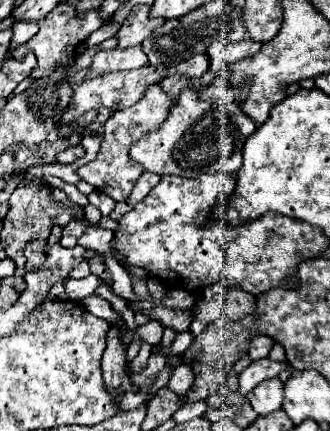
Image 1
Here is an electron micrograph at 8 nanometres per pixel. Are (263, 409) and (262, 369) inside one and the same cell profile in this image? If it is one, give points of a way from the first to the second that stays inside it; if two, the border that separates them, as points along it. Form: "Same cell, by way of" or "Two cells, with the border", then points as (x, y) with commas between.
Two cells, with the border (247, 399), (256, 385), (278, 376)

